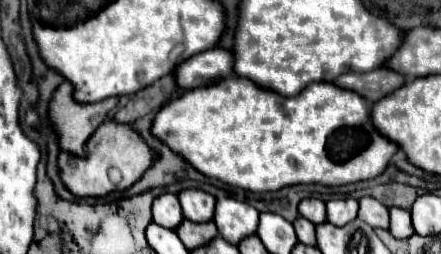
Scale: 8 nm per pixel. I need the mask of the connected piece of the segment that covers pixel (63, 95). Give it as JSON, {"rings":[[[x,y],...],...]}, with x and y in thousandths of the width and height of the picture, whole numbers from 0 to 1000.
{"rings":[[[150,319],[141,335],[132,335],[132,350],[122,358],[122,374],[109,406],[109,461],[113,461],[122,524],[132,531],[136,587],[150,602],[163,602],[172,618],[190,618],[190,555],[200,555],[200,539],[209,539],[209,524],[240,469],[245,437],[263,421],[263,406],[268,406],[268,390],[254,382],[254,390],[236,390],[236,398],[209,406],[209,413],[172,413],[172,398],[163,398],[163,335],[154,335]]]}

